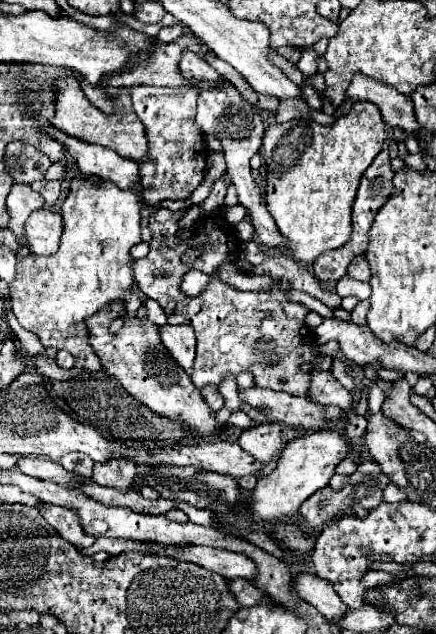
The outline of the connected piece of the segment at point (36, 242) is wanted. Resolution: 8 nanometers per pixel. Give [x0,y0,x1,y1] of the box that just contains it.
[26,210,64,256]

